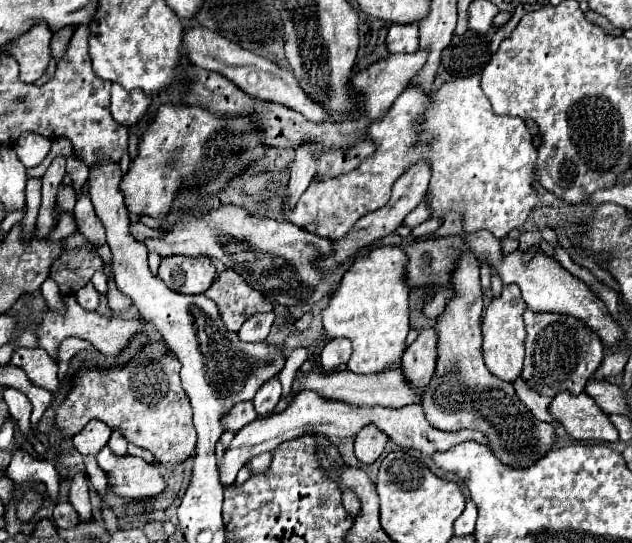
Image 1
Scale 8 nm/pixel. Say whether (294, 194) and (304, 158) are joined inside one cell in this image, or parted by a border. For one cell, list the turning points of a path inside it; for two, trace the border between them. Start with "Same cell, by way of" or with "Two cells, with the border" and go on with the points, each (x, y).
Same cell, by way of (301, 176)

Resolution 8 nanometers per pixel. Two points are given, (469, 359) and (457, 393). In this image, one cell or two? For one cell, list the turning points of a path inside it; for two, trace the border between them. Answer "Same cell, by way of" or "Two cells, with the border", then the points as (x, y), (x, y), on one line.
Same cell, by way of (463, 376)

